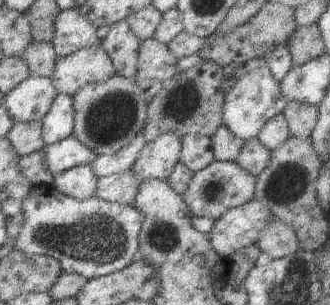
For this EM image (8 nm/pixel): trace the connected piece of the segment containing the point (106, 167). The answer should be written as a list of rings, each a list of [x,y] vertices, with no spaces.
[[[142,131],[131,141],[130,145],[123,147],[114,155],[97,156],[96,159],[90,163],[90,166],[98,178],[130,170],[137,155],[141,153],[141,149],[147,142]]]

